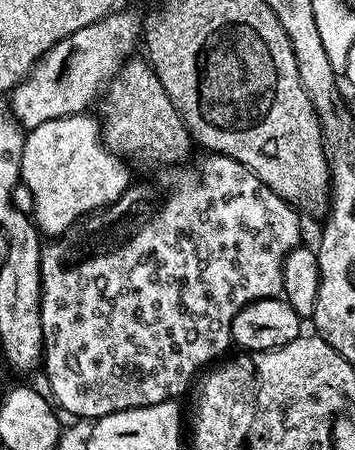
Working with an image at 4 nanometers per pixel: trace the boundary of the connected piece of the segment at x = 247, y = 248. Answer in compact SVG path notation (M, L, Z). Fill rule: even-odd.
M214 153L204 157L208 158L202 159L196 170L188 166L189 164L168 164L157 169L160 171L149 182L140 182L137 186L136 183L129 185L128 191L118 200L114 200L103 210L81 218L67 232L53 237L49 241L52 243L49 246L47 243L40 251L40 319L44 337L42 371L48 377L48 386L52 389L51 397L55 405L72 413L76 420L95 420L119 410L179 399L179 394L191 384L192 377L201 373L200 366L207 367L211 358L219 359L219 354L227 346L233 345L234 316L238 316L238 312L242 312L242 308L246 308L251 302L275 298L282 291L284 258L302 242L301 215L273 190L266 188L266 184L262 184L262 180L258 180L258 176L250 172L250 168L238 164L238 160Z

